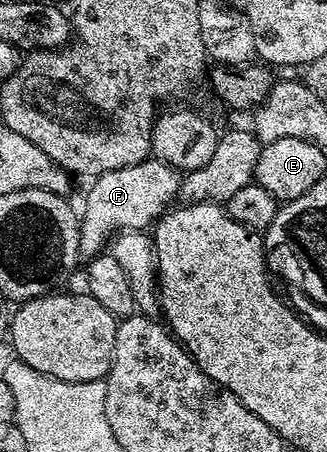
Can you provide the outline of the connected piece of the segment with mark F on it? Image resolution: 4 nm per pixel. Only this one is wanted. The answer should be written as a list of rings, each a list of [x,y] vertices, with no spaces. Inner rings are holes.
[[[151,157],[124,169],[105,171],[91,183],[94,184],[86,195],[86,208],[81,208],[80,230],[76,236],[78,251],[86,261],[103,254],[108,241],[119,231],[146,231],[171,206],[182,188],[182,175],[172,165]]]

